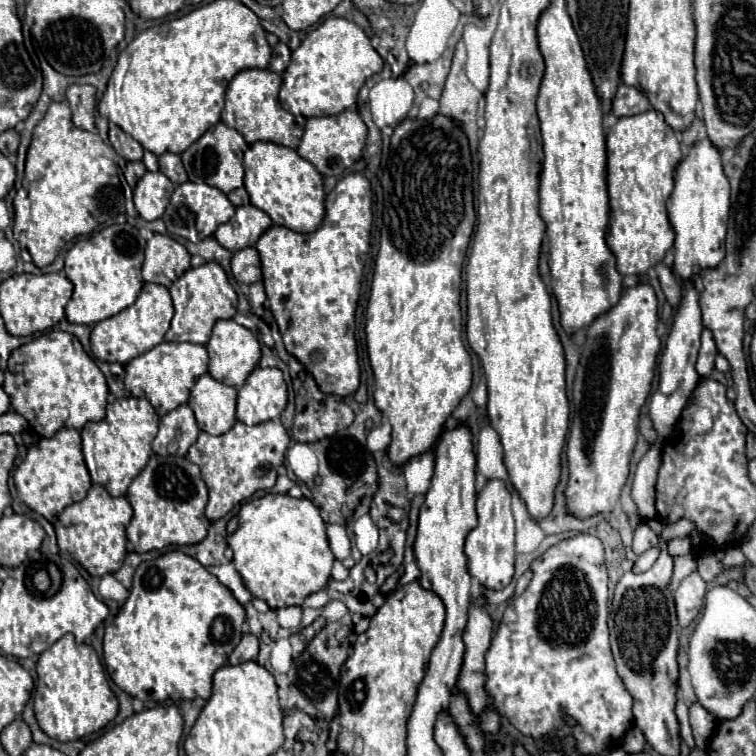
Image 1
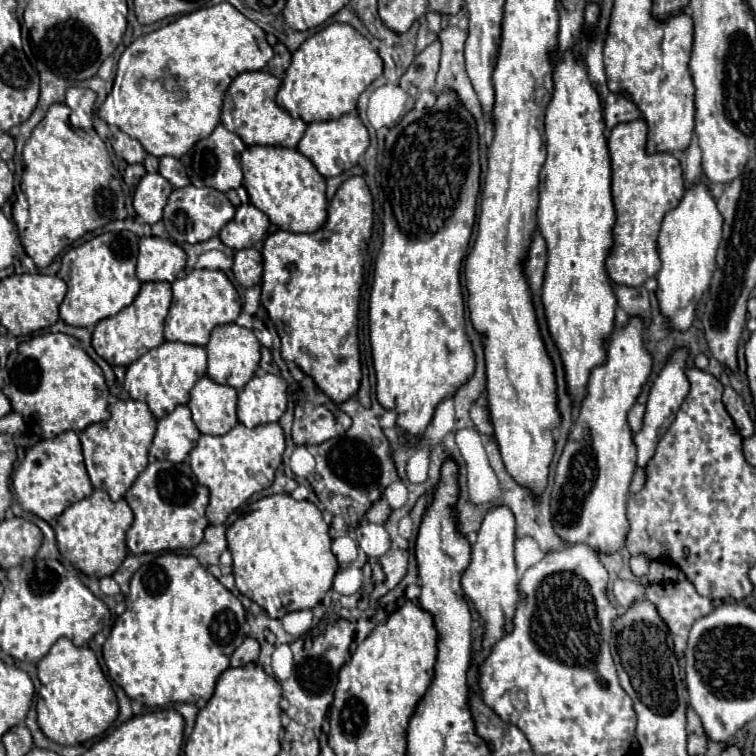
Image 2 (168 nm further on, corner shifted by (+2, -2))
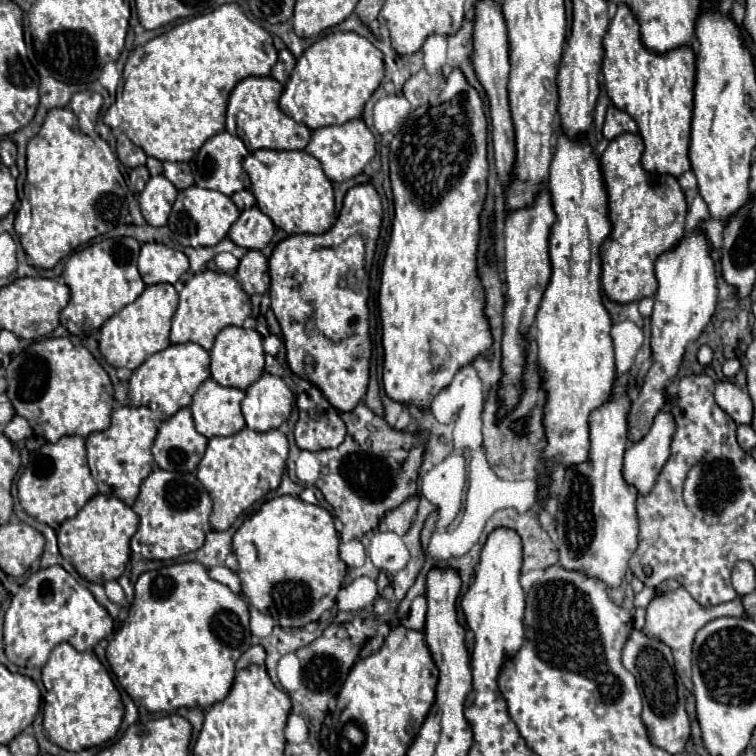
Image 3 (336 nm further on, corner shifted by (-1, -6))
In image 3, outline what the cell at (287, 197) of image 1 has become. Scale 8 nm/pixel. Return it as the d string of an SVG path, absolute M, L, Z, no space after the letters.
M258 149L256 153L250 153L244 159L244 169L250 177L250 191L256 197L256 203L260 211L268 217L272 217L272 223L278 229L284 229L288 235L296 233L326 233L334 223L334 193L332 183L324 175L320 163L304 153L304 151L270 151L270 149Z

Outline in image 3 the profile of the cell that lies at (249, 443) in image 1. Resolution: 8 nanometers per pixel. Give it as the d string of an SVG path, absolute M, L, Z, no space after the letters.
M242 429L240 433L228 437L212 437L196 469L198 481L210 493L210 499L214 503L214 511L210 515L212 527L216 531L226 531L244 509L262 499L268 491L274 491L280 485L286 457L288 441L280 429L266 433Z

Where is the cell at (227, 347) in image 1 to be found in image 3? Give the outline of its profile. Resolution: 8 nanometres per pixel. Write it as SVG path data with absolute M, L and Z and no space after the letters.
M224 327L214 341L210 351L212 357L212 379L224 387L246 389L264 373L264 349L262 349L262 335L254 329L244 327Z

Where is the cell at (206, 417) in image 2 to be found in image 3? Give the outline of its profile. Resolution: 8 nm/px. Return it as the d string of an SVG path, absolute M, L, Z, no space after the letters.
M206 379L192 401L192 417L196 431L204 437L234 435L244 429L244 417L240 413L240 401L244 399L242 389L222 387L212 379Z

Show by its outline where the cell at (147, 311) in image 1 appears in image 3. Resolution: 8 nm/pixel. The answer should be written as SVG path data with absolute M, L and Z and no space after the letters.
M158 283L144 289L144 293L120 313L110 317L102 329L98 347L102 357L112 367L138 369L152 353L158 353L170 345L170 321L178 307L178 293L170 283Z

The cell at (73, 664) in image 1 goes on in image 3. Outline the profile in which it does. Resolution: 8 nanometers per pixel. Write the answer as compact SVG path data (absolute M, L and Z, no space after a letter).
M60 643L42 669L42 681L48 691L44 697L44 729L52 743L66 751L82 751L102 745L116 735L124 705L114 681L94 653L80 653L70 643Z

